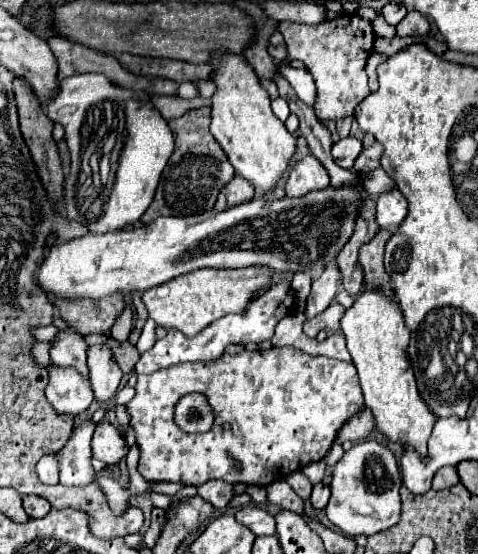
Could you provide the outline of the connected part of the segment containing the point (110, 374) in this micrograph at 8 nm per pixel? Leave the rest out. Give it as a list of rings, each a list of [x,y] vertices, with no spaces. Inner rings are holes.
[[[94,345],[88,349],[88,369],[90,383],[94,391],[94,401],[102,407],[108,407],[118,393],[118,385],[122,379],[122,371],[114,361],[112,353],[106,347]]]

